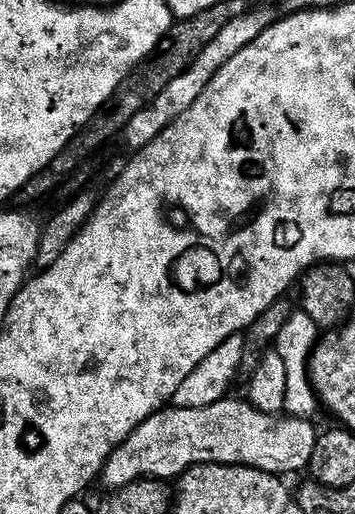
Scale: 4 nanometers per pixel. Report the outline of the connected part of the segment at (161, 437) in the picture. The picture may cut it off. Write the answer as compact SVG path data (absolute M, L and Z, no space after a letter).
M233 395L207 407L166 407L148 417L109 456L99 481L109 491L142 479L160 479L169 483L193 465L246 465L274 475L297 473L300 469L305 471L319 436L319 429L311 422L292 415L278 419L274 414L259 412L248 400L236 401Z

